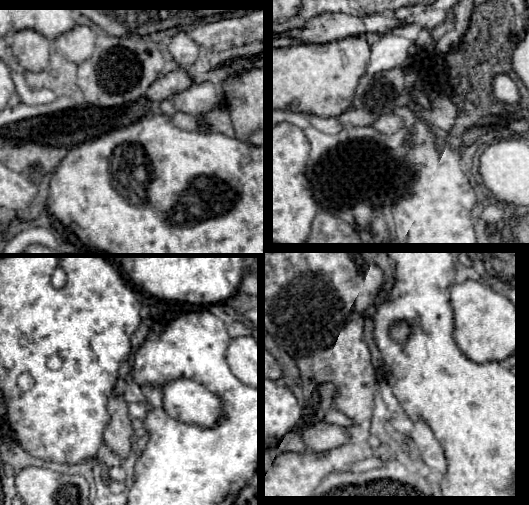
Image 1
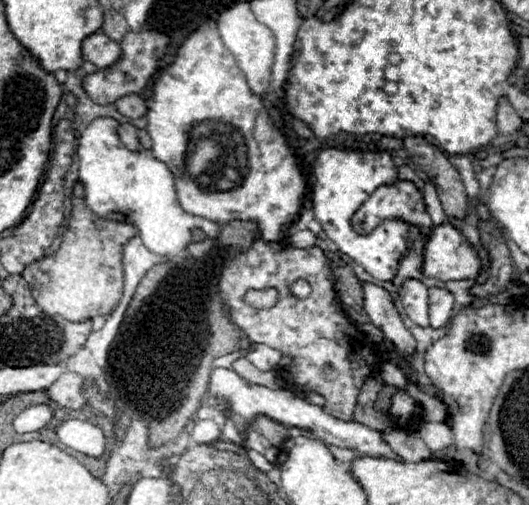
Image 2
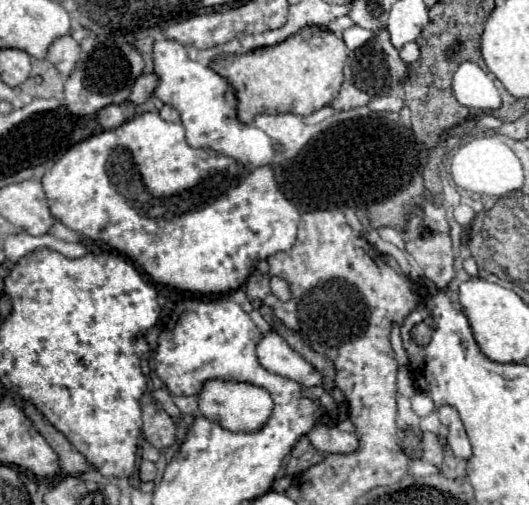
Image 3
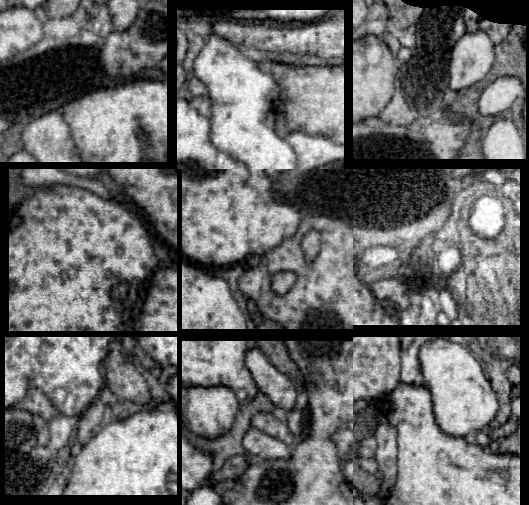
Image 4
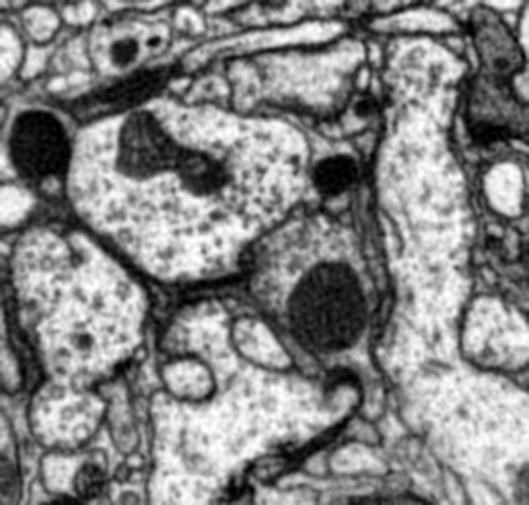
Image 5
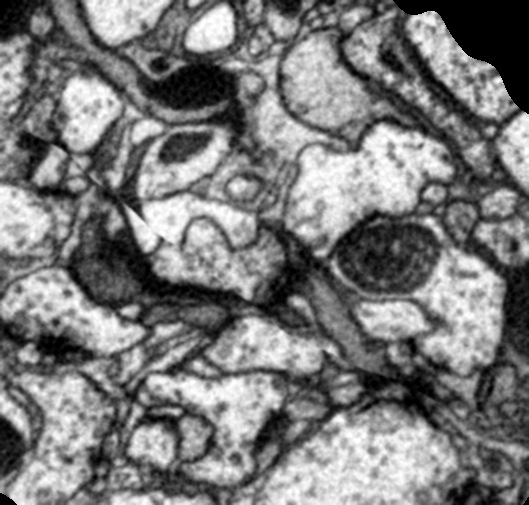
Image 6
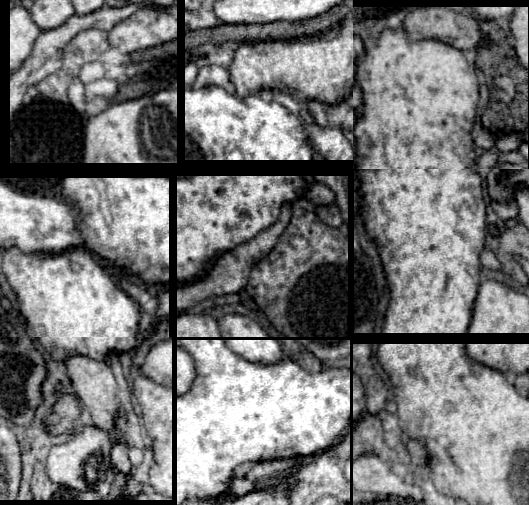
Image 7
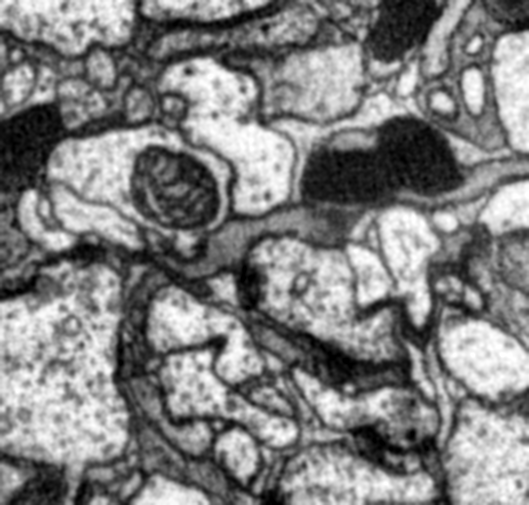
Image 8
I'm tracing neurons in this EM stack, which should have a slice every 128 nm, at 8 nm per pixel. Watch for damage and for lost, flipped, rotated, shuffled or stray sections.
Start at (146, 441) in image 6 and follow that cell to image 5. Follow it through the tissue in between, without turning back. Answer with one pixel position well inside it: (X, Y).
(188, 379)

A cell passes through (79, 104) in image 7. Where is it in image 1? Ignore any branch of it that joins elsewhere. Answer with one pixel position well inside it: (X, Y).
(29, 97)

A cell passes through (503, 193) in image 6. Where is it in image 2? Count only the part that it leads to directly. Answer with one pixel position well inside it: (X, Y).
(102, 52)

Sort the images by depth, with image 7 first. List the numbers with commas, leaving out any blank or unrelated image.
7, 5, 1, 3, 4, 2, 8, 6

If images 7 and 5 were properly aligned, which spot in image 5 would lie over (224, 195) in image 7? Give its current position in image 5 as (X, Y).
(229, 188)

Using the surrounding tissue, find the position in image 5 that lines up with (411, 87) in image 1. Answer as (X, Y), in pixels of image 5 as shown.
(407, 88)

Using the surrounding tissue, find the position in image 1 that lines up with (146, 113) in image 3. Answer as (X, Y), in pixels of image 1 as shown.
(155, 120)

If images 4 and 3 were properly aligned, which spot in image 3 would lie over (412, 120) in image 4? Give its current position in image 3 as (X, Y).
(373, 91)

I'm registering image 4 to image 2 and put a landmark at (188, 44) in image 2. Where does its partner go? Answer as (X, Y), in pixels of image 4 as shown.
(88, 99)

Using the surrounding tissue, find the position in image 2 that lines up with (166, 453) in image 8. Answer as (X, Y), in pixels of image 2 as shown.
(479, 192)

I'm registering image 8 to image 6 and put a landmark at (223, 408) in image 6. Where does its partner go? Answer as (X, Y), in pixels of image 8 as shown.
(201, 404)

